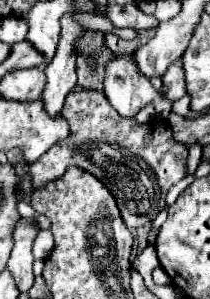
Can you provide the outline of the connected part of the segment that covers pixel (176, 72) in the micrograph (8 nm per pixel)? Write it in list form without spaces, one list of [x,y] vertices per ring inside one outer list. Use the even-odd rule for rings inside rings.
[[[176,59],[168,71],[162,77],[164,85],[166,85],[166,97],[178,101],[180,97],[186,95],[186,81],[184,81],[184,69],[182,69],[182,59]]]

